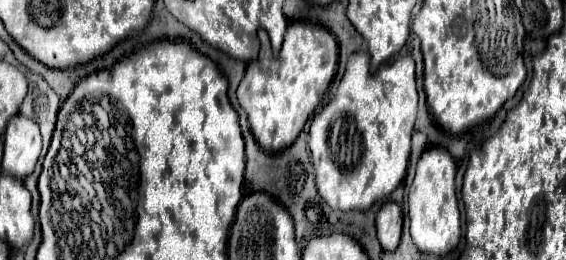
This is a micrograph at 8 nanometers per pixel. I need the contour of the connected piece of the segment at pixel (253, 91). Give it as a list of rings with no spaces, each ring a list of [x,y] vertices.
[[[290,23],[284,35],[282,51],[278,57],[278,67],[260,67],[252,61],[246,75],[238,87],[238,101],[248,113],[248,121],[258,145],[264,151],[282,151],[290,147],[304,123],[314,113],[320,97],[326,93],[338,63],[338,43],[336,37],[320,25],[312,23]]]

